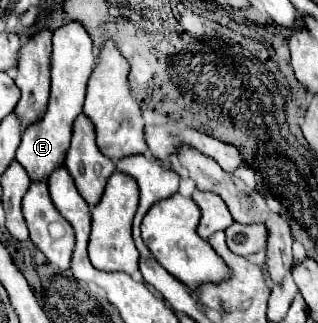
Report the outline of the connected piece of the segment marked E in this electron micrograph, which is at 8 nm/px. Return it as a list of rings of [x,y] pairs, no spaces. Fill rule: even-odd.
[[[68,23],[60,29],[56,29],[52,37],[52,89],[50,89],[50,101],[46,115],[40,123],[30,125],[22,133],[22,143],[16,151],[16,161],[26,169],[30,181],[46,181],[56,167],[62,167],[64,155],[70,147],[72,137],[72,125],[74,119],[82,113],[84,95],[86,95],[86,83],[90,77],[90,71],[94,67],[94,47],[92,39],[86,33],[86,29],[80,23]]]

